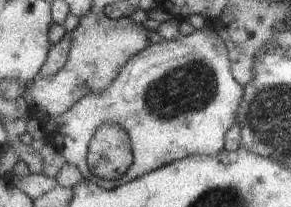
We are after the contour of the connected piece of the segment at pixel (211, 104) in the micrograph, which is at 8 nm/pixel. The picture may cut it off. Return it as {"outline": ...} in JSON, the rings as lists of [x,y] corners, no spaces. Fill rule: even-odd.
{"outline":[[[194,30],[175,41],[165,40],[163,43],[152,45],[139,55],[131,57],[121,69],[115,83],[111,83],[103,93],[83,97],[63,115],[53,119],[53,129],[51,123],[47,123],[44,129],[45,141],[52,144],[68,163],[75,165],[83,179],[92,181],[103,189],[112,190],[189,156],[217,157],[225,149],[226,134],[237,121],[237,113],[243,101],[243,89],[244,86],[233,75],[225,40],[216,33]],[[106,123],[117,123],[127,131],[134,155],[134,162],[129,171],[116,180],[106,180],[93,175],[88,165],[87,155],[91,141],[99,128]]]}

